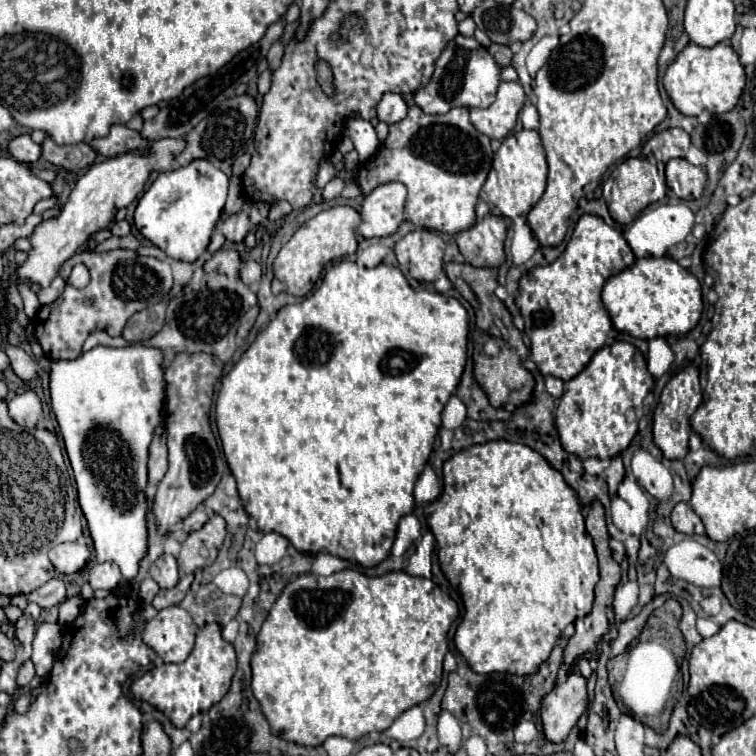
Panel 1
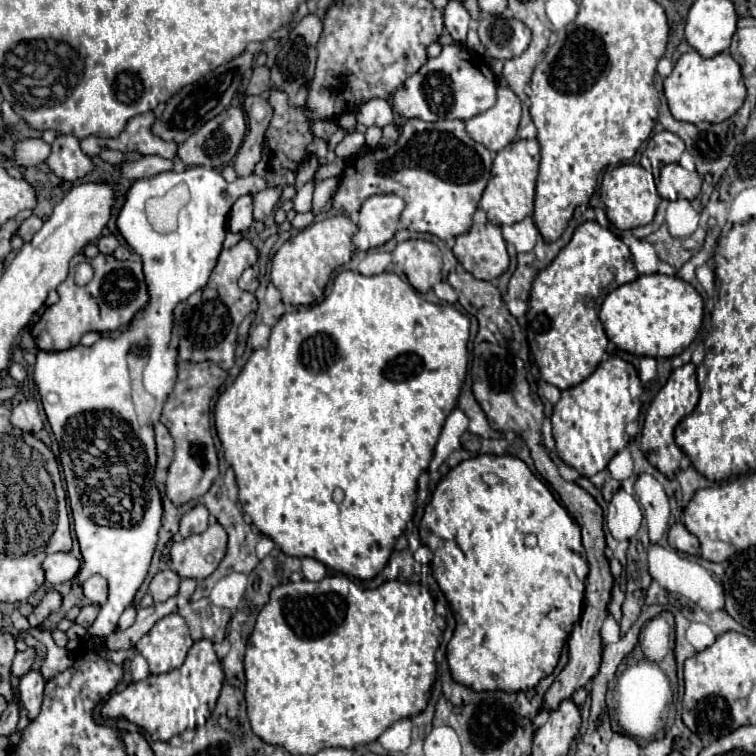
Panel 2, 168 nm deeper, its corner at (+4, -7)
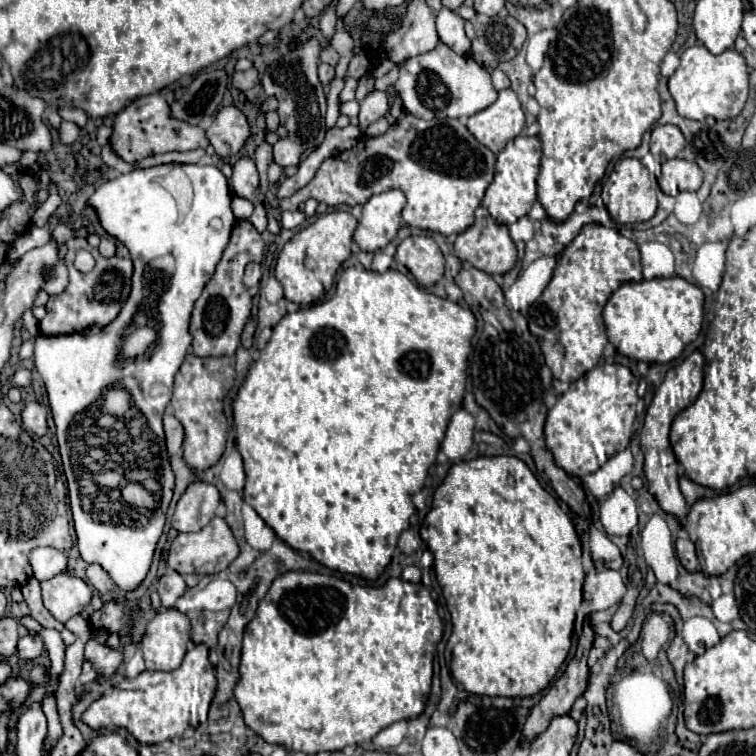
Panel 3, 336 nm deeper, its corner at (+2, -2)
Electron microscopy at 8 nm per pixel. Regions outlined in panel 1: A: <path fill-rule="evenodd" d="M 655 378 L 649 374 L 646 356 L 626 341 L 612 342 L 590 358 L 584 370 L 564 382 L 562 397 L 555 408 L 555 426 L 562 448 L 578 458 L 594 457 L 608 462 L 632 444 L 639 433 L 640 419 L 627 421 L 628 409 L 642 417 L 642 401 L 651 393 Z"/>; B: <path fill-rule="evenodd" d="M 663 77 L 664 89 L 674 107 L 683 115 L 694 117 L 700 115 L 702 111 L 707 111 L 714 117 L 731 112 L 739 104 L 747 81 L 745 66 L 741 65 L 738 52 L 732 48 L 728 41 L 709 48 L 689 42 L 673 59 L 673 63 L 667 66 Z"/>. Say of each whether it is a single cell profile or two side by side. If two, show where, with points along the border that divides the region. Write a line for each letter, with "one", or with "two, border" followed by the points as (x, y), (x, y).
A: one
B: one

